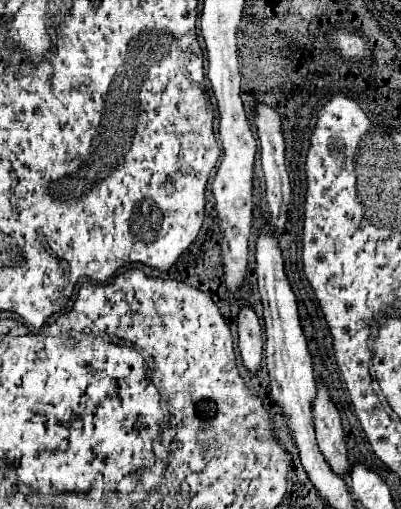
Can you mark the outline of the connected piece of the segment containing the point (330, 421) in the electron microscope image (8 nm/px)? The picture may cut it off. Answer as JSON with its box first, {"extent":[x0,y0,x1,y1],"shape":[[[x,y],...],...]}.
{"extent":[312,380,350,476],"shape":[[[316,380],[318,394],[312,402],[312,414],[314,414],[314,428],[320,452],[326,460],[326,464],[334,470],[338,476],[350,474],[350,460],[348,460],[348,448],[346,448],[346,436],[340,424],[340,414],[330,400],[328,388],[322,380]]]}

